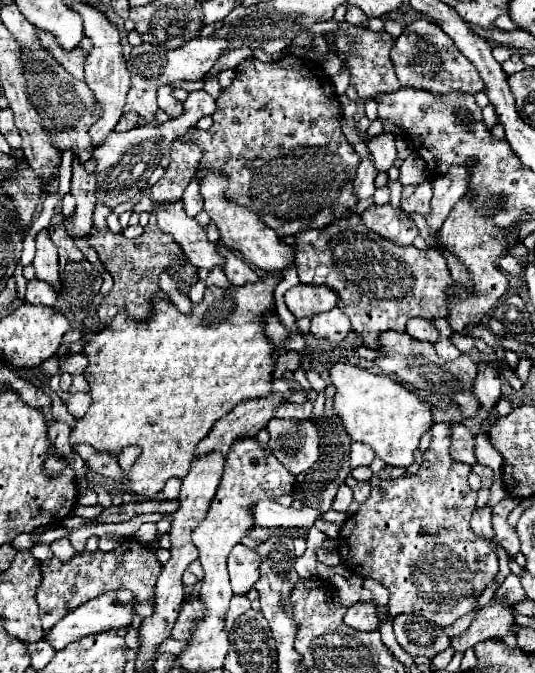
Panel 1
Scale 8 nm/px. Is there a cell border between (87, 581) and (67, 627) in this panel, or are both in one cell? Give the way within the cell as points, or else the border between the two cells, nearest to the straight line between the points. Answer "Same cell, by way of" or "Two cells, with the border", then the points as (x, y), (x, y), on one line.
Two cells, with the border (45, 633), (51, 633), (52, 628), (66, 614), (72, 613), (75, 609), (79, 609), (81, 605), (100, 597), (103, 593), (113, 591)

